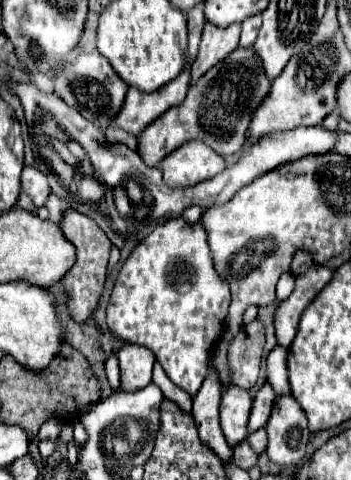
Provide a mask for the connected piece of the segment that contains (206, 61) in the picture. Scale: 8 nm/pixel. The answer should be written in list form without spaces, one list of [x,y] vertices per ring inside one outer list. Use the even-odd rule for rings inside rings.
[[[207,23],[199,47],[197,63],[193,63],[191,83],[195,83],[201,75],[205,75],[205,71],[209,71],[215,63],[225,59],[231,51],[235,51],[239,47],[239,35],[241,35],[241,23],[233,23],[225,29]]]

